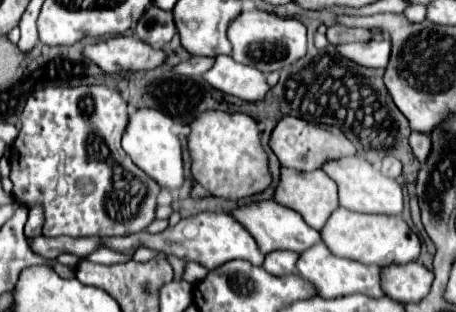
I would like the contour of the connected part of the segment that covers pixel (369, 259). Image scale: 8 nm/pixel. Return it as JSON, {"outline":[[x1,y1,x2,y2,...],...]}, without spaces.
{"outline":[[336,208,320,234,332,254,350,258,362,264,378,264,382,268,390,264,416,262,422,246,420,238,410,230,410,226,400,216,360,214,346,208]]}

